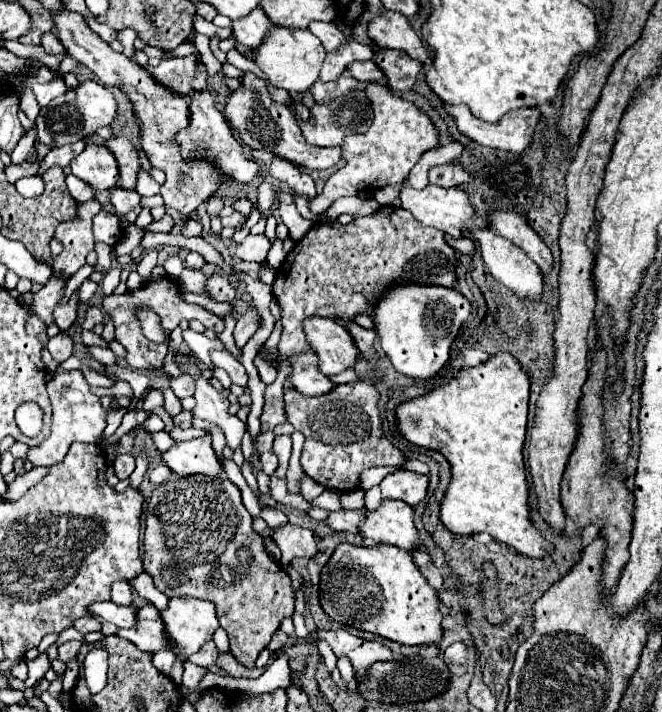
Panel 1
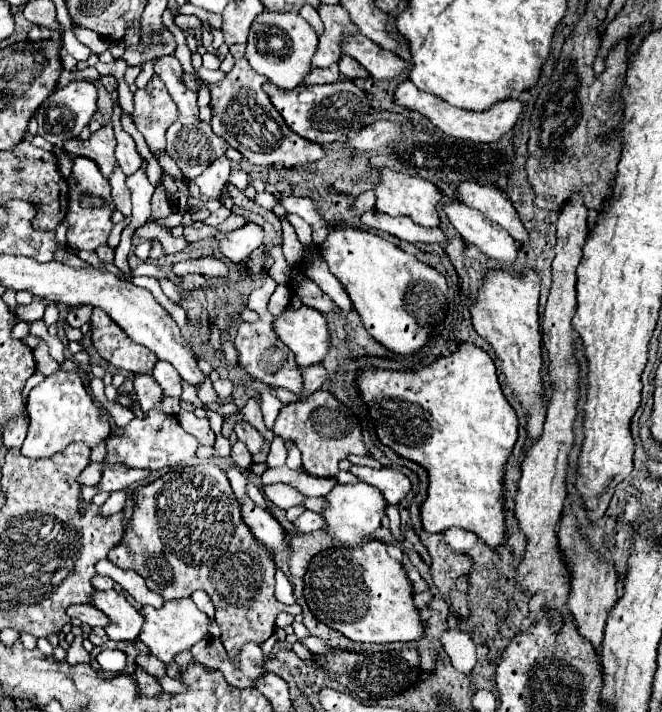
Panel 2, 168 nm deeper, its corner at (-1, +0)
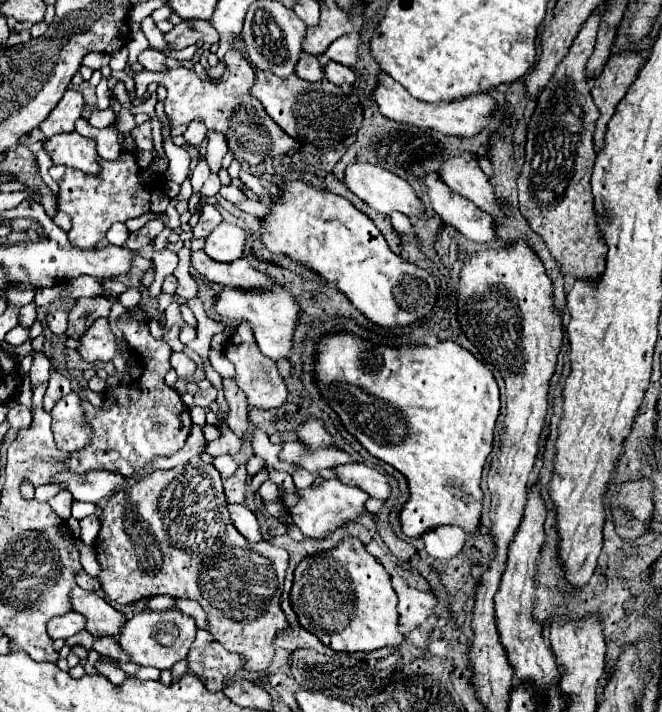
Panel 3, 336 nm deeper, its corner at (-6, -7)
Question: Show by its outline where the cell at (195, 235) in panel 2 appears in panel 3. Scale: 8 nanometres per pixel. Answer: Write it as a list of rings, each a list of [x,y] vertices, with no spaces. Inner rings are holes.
[[[165,248],[161,252],[154,251],[152,261],[155,265],[154,282],[149,287],[149,295],[152,298],[157,297],[161,293],[163,280],[172,275],[178,264],[178,258],[175,258],[175,253]]]

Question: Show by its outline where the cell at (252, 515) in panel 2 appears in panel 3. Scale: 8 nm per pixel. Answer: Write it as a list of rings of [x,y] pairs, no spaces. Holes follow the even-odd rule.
[[[231,505],[231,521],[239,529],[239,533],[245,535],[247,541],[251,541],[251,543],[263,541],[261,523],[255,517],[255,513],[251,509],[247,509],[245,505]]]

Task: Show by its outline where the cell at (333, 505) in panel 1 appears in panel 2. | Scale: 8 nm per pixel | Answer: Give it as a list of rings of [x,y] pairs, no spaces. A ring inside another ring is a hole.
[[[268,484],[264,486],[264,496],[278,508],[288,510],[292,506],[298,506],[304,502],[304,496],[300,492],[296,492],[294,488],[286,486],[286,484]]]

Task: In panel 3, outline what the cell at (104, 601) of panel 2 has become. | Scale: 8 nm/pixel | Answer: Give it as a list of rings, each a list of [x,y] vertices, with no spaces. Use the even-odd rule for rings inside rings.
[[[75,587],[71,591],[71,605],[77,613],[83,613],[87,617],[85,629],[95,637],[117,637],[121,633],[121,627],[127,623],[127,617],[111,607],[107,599],[81,587]]]

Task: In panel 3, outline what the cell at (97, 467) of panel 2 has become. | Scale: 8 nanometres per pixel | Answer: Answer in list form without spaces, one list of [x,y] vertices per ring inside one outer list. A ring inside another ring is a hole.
[[[67,490],[60,491],[57,495],[51,498],[48,503],[52,509],[61,517],[63,520],[67,520],[71,517],[71,504],[73,497]]]

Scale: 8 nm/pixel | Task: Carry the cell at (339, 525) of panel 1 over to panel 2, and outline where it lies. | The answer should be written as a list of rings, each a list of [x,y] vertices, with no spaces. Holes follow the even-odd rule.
[[[304,510],[296,520],[294,520],[294,528],[302,534],[306,532],[312,532],[312,530],[318,530],[318,528],[324,528],[324,518],[318,516],[318,512],[312,512],[312,510]]]

